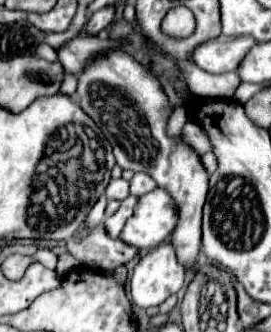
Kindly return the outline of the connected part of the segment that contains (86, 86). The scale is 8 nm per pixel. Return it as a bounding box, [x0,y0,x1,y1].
[78,51,208,269]

